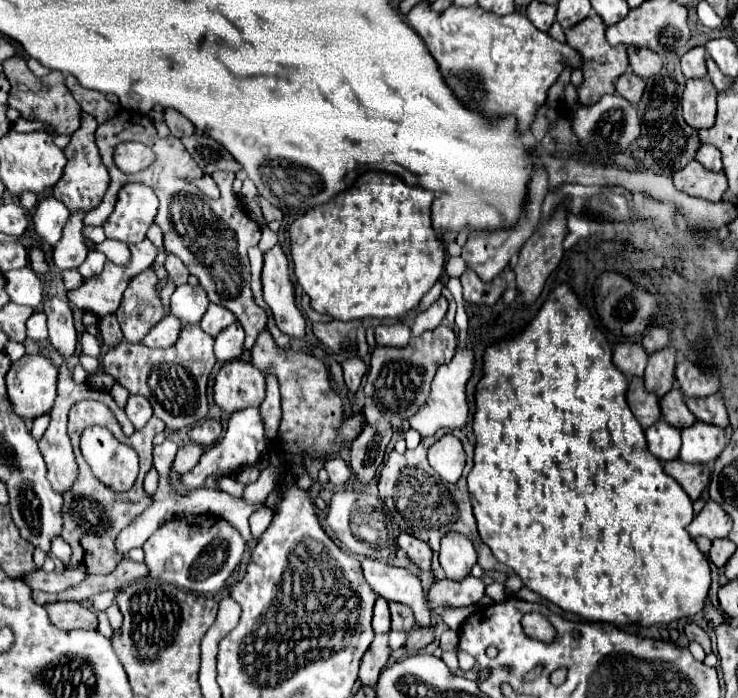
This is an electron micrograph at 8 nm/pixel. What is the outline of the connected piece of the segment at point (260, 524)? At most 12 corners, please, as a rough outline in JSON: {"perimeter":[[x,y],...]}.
{"perimeter":[[267,505],[251,513],[251,533],[259,541],[273,511]]}

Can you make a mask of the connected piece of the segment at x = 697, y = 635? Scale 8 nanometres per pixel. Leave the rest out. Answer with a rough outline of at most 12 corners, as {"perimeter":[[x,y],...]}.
{"perimeter":[[695,623],[685,627],[689,641],[697,641],[711,653],[711,639]]}

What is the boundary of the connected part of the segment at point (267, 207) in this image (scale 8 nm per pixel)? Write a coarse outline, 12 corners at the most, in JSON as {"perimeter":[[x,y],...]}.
{"perimeter":[[258,197],[265,224],[282,221],[284,213],[265,198]]}

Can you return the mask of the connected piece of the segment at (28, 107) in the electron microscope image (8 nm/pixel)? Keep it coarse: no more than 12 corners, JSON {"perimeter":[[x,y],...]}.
{"perimeter":[[23,57],[7,59],[9,107],[73,135],[81,107],[63,73],[35,77]]}

